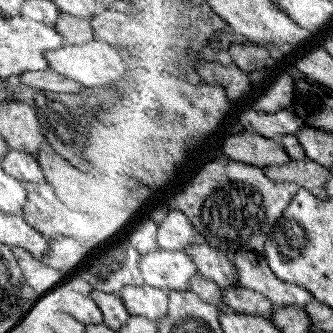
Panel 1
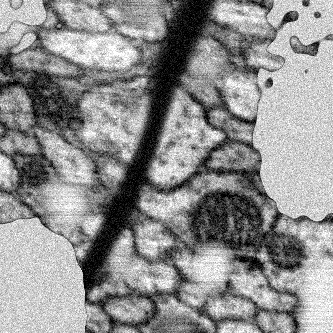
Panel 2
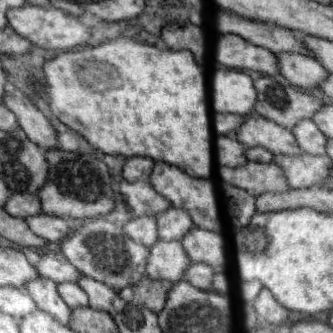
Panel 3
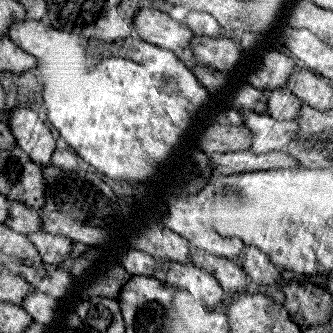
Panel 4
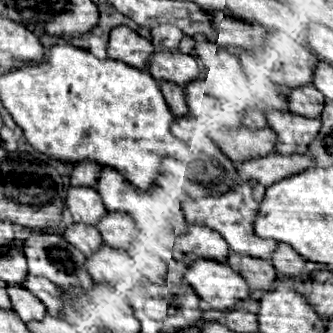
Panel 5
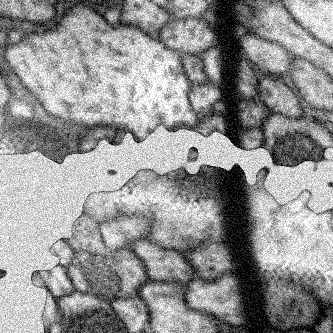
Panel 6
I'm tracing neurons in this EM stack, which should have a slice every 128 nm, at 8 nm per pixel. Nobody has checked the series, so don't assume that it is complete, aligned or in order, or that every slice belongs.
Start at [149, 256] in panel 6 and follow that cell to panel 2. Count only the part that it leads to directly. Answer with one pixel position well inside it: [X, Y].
[193, 295]

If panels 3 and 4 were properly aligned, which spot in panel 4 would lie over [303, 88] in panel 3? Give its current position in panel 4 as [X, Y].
[292, 59]

